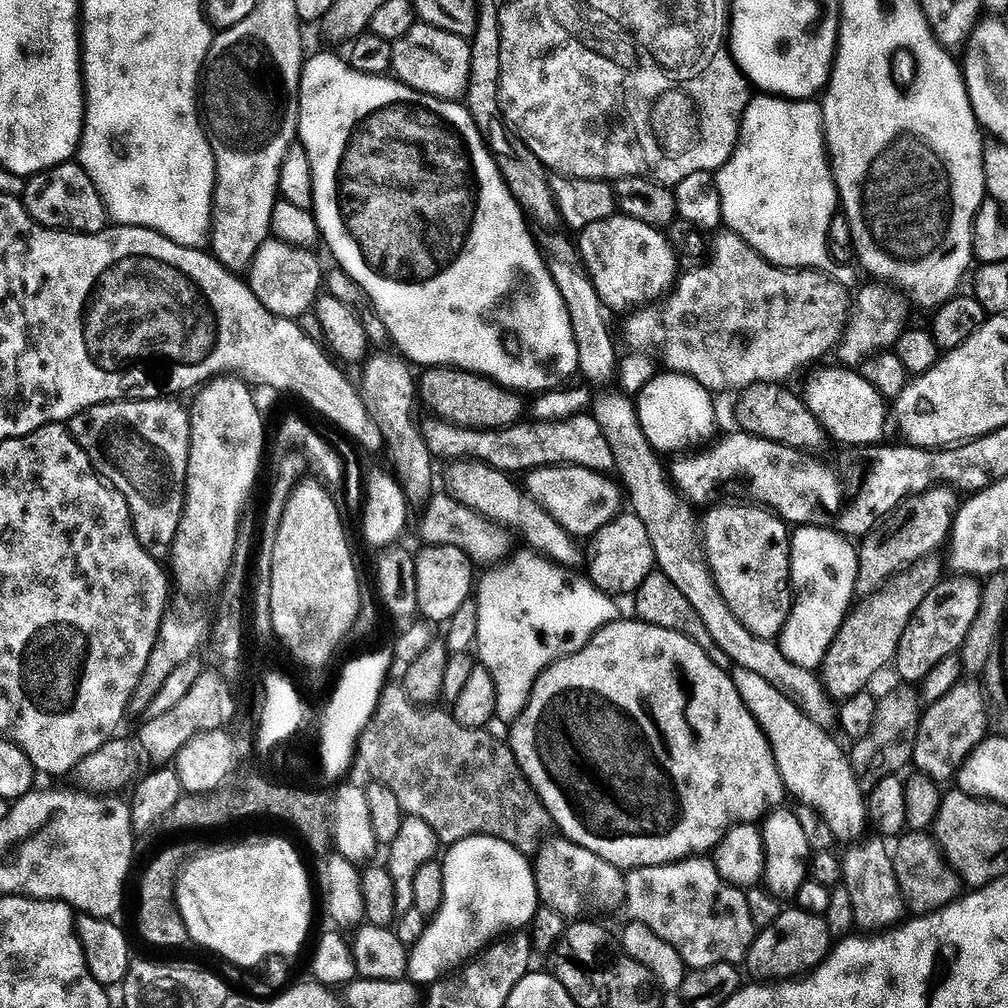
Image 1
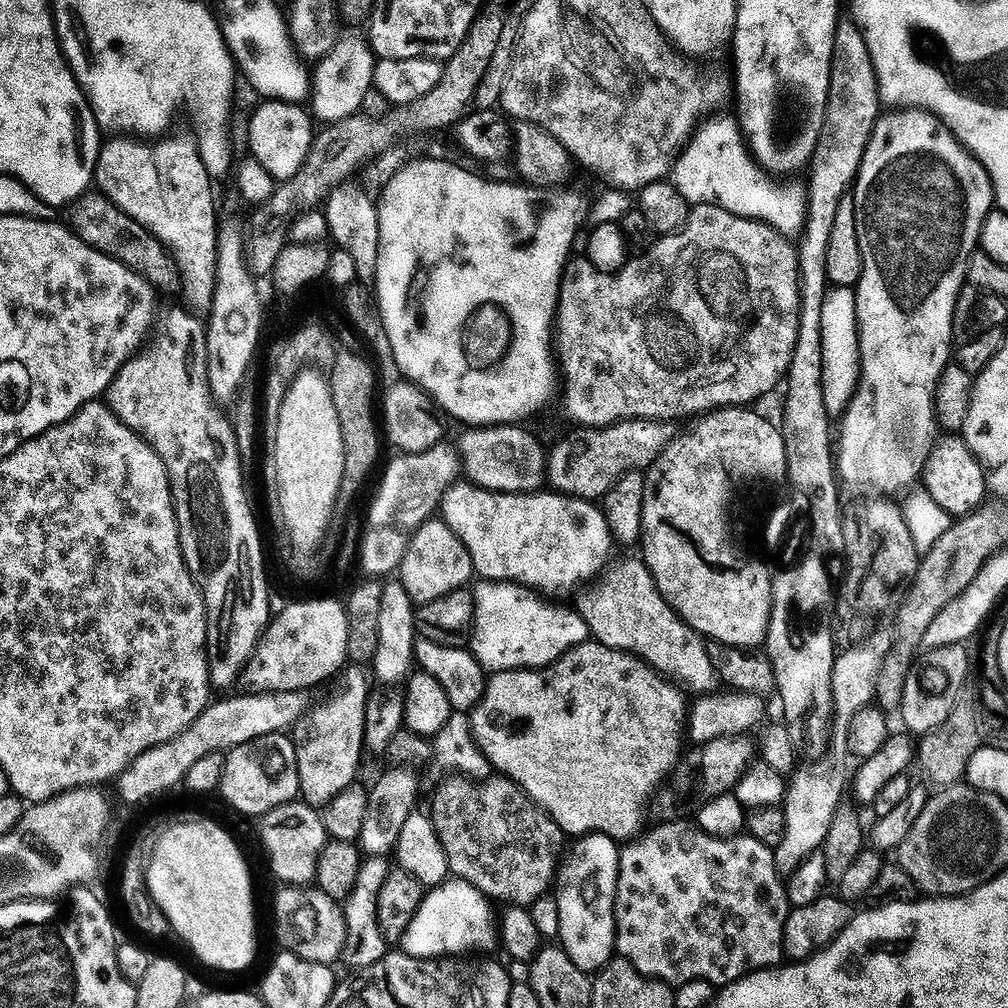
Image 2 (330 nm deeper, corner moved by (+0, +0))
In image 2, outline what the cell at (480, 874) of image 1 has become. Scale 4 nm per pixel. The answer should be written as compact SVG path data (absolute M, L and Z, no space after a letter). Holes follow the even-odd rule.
M449 879L425 895L423 906L404 935L403 951L419 960L460 958L463 952L488 952L498 944L498 924L492 921L489 897L465 880Z

